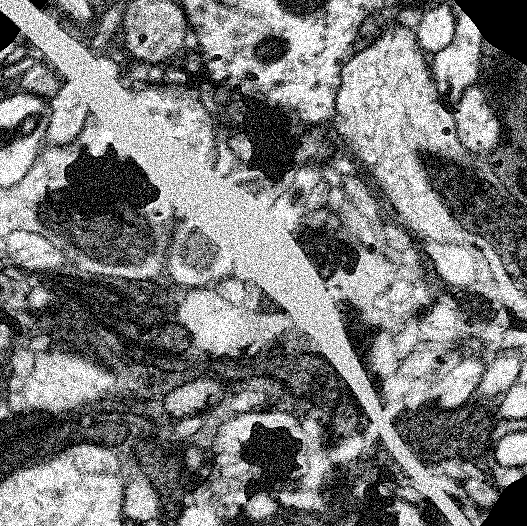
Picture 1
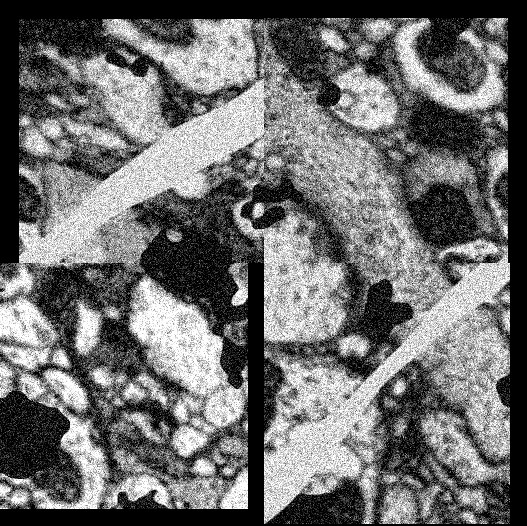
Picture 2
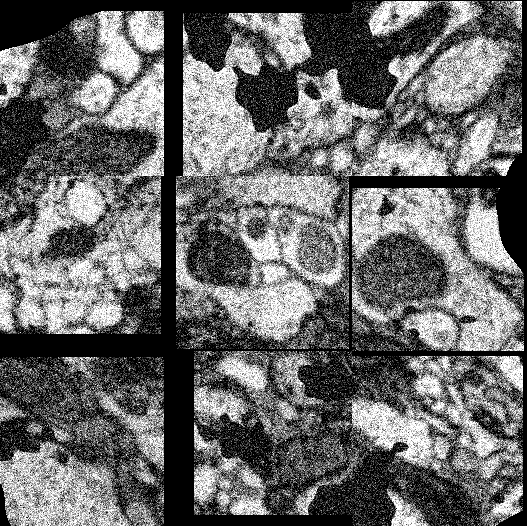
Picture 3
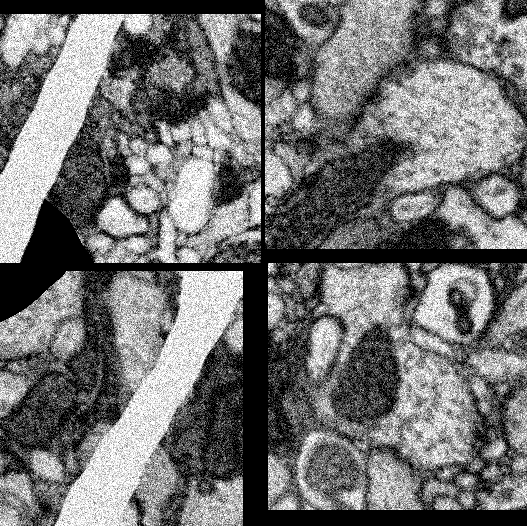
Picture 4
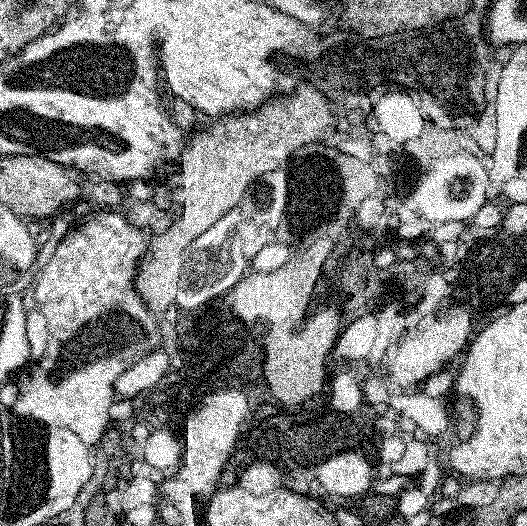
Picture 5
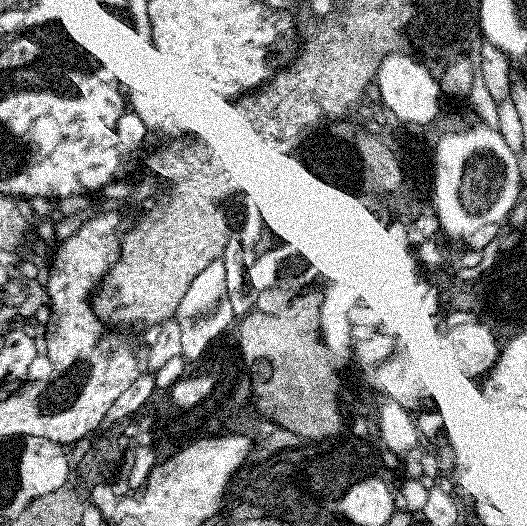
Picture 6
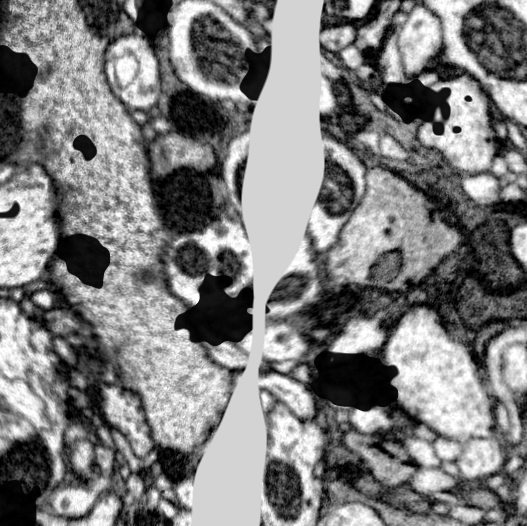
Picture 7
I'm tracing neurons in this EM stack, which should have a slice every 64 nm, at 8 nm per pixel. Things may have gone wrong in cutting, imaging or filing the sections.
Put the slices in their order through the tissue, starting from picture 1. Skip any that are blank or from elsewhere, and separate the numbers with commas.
1, 3, 4, 5, 6, 2, 7

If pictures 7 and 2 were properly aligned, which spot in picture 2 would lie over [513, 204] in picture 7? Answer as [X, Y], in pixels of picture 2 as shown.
[222, 188]

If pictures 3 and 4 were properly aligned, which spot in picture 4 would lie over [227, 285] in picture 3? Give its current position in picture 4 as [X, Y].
[232, 43]

